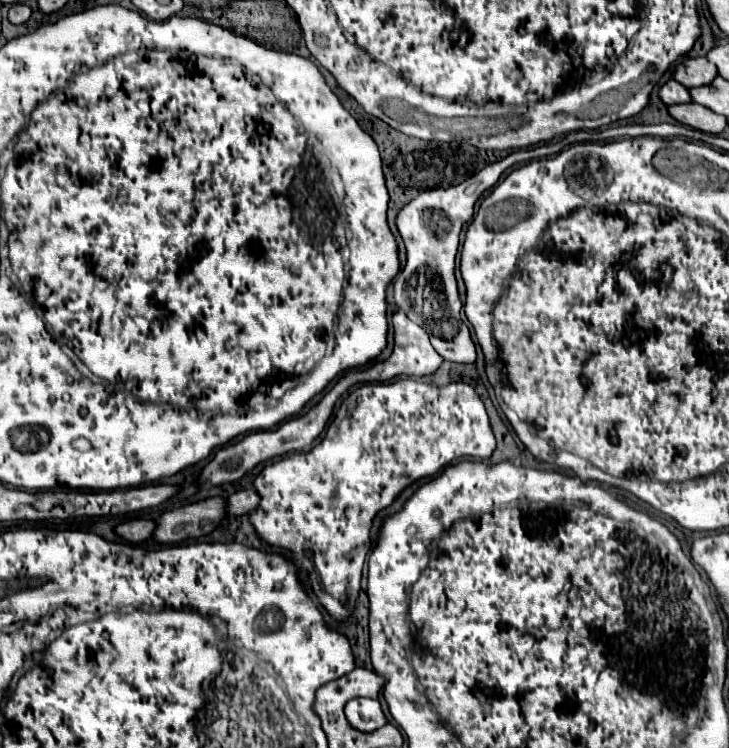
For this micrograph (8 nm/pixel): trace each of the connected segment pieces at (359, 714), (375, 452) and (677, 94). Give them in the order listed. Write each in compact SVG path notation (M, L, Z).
M352 698L350 702L346 702L344 706L344 714L348 718L348 722L362 732L372 732L382 728L384 724L388 724L380 702L374 698Z
M400 378L400 380L394 380L394 382L388 382L388 384L364 384L362 388L354 390L352 394L348 394L348 398L340 404L338 412L336 412L336 418L332 420L324 440L320 444L316 444L310 452L296 452L280 462L274 462L274 464L268 464L260 474L258 478L254 480L254 486L260 494L260 504L258 508L252 512L250 516L250 522L254 524L256 532L260 534L262 540L266 540L268 544L278 544L290 552L294 552L298 556L298 560L304 564L306 562L306 568L310 572L310 584L312 584L312 590L314 594L318 596L318 600L322 602L322 606L336 618L336 620L346 620L348 614L352 612L354 604L356 604L356 596L360 592L360 578L362 578L362 566L364 566L367 559L367 554L372 549L370 543L370 531L372 528L372 520L378 512L382 512L386 506L392 504L392 500L406 488L410 486L414 480L418 478L424 478L424 476L434 476L436 472L440 472L444 466L452 464L454 460L458 458L478 458L478 460L484 460L488 458L496 448L496 440L494 440L494 434L492 434L492 428L490 428L490 422L488 422L488 414L484 410L484 404L480 400L480 396L474 392L474 388L470 388L468 384L460 384L460 382L454 382L454 384L448 384L444 388L438 388L438 386L430 386L430 384L422 384L420 380L414 380L414 378Z
M668 80L660 88L660 98L664 104L688 104L692 102L692 96L688 94L686 86L680 86L676 80Z

